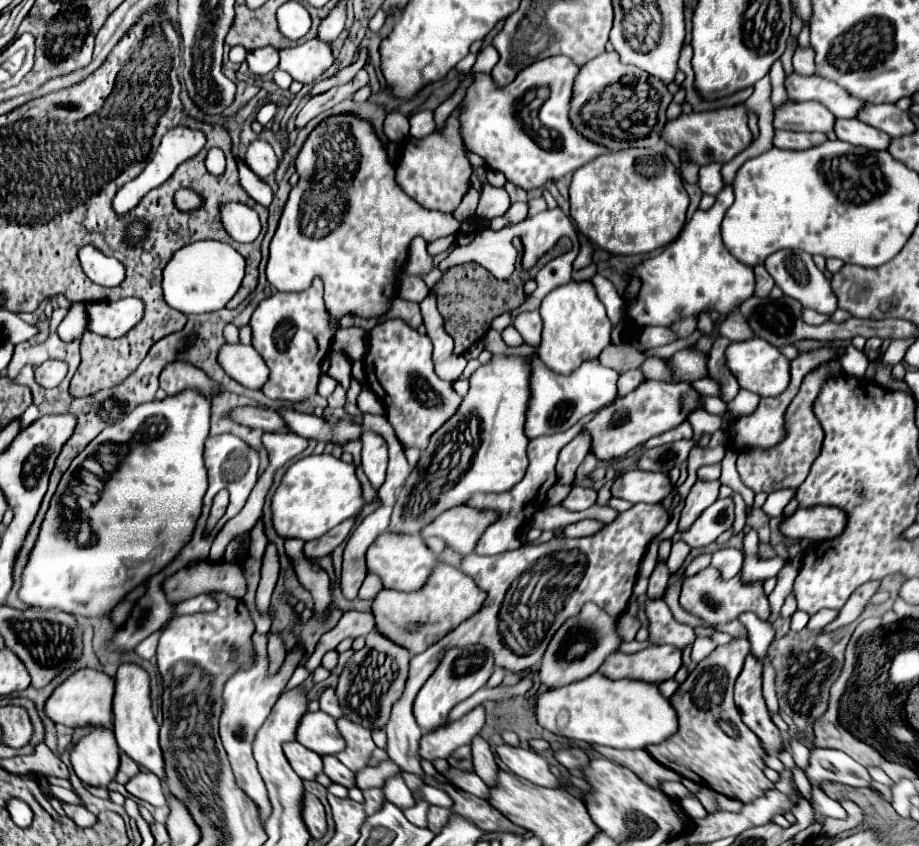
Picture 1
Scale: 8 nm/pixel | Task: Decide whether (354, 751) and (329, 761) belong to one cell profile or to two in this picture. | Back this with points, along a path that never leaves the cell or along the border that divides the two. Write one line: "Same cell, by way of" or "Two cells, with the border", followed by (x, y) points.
Two cells, with the border (336, 756), (337, 759), (341, 761), (341, 763), (343, 763), (348, 769), (350, 769), (350, 771), (356, 773)

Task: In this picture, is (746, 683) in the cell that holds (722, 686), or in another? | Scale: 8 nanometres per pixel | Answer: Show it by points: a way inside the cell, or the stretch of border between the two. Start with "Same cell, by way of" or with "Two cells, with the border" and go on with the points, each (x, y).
Two cells, with the border (750, 652), (735, 681), (734, 702), (741, 712), (742, 720), (761, 740), (766, 754)

